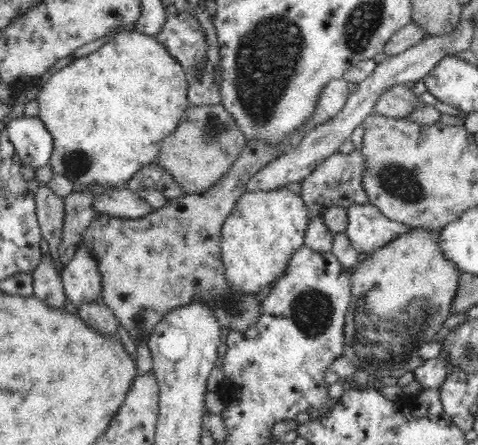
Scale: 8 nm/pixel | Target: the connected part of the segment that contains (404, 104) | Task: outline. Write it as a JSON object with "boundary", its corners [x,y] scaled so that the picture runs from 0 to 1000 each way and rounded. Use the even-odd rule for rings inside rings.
{"boundary":[[[851,196],[801,207],[782,236],[782,254],[818,265],[849,265],[881,227]]]}

